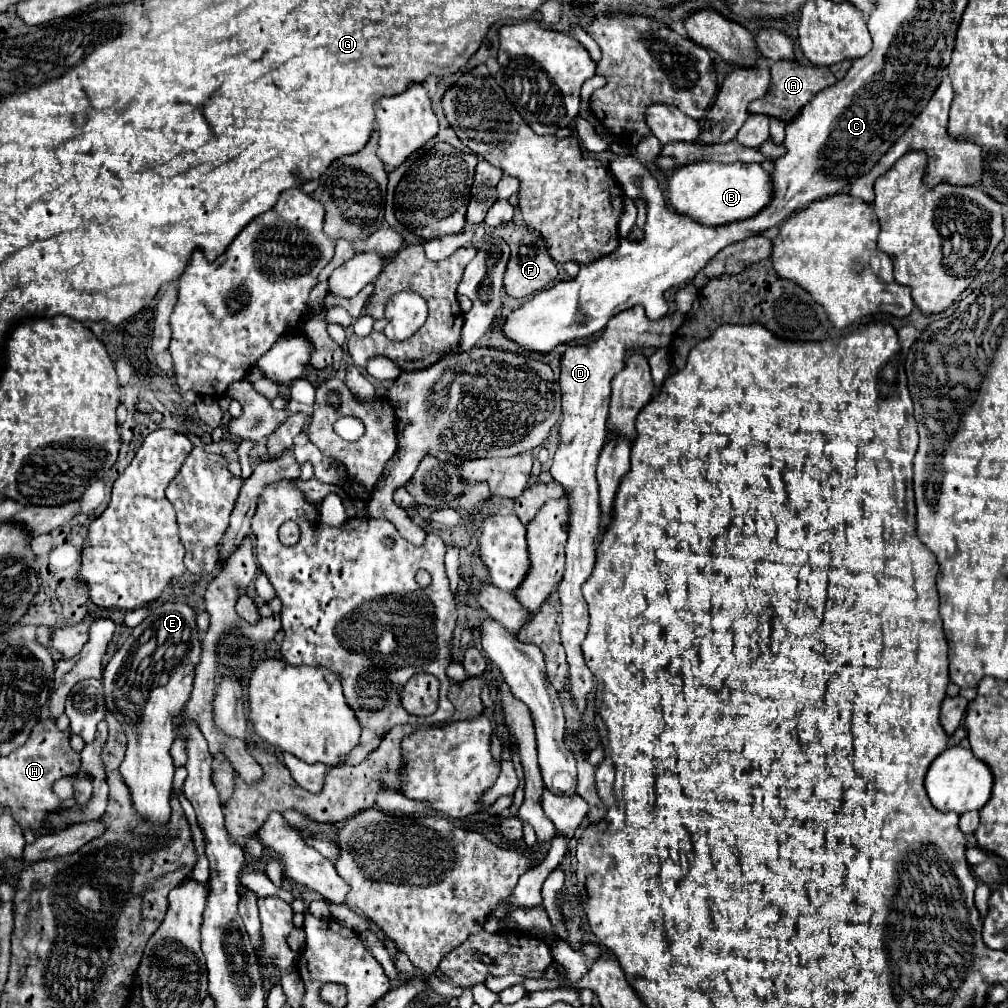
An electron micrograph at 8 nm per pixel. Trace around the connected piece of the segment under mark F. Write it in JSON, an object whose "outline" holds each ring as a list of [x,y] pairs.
{"outline":[[[506,223],[500,225],[492,231],[492,235],[502,237],[508,245],[510,245],[510,261],[504,273],[504,289],[510,297],[514,299],[524,299],[528,295],[534,295],[542,289],[546,289],[556,277],[558,277],[558,269],[554,265],[554,261],[548,255],[546,249],[546,241],[542,237],[538,237],[534,231],[530,231],[526,225],[516,225],[516,223]]]}

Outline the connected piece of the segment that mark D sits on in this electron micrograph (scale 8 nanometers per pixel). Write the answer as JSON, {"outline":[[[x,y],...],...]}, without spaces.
{"outline":[[[636,305],[632,309],[626,309],[624,313],[618,313],[616,317],[612,317],[606,325],[604,337],[586,343],[586,345],[574,345],[568,347],[562,361],[560,361],[560,393],[562,393],[562,425],[560,425],[560,445],[558,451],[554,455],[552,467],[550,467],[550,475],[562,483],[564,491],[570,497],[570,527],[568,527],[568,543],[566,543],[566,571],[564,571],[564,579],[558,585],[558,595],[560,595],[560,617],[562,617],[562,625],[560,625],[560,637],[562,637],[562,645],[566,649],[568,655],[568,691],[572,693],[572,699],[580,711],[580,715],[584,713],[586,707],[586,697],[594,687],[594,675],[590,673],[590,669],[584,663],[584,655],[582,655],[582,641],[586,637],[586,629],[588,629],[588,607],[586,601],[582,597],[582,583],[592,575],[594,563],[596,563],[596,541],[600,535],[600,507],[598,507],[598,483],[596,483],[596,463],[598,463],[598,455],[604,447],[606,441],[606,419],[608,419],[608,405],[610,405],[610,381],[614,379],[614,375],[624,369],[624,361],[626,361],[626,353],[632,349],[642,349],[642,347],[668,347],[672,341],[672,335],[676,333],[676,329],[682,325],[684,315],[680,315],[678,311],[672,315],[666,315],[658,321],[650,321],[644,313],[644,307]]]}

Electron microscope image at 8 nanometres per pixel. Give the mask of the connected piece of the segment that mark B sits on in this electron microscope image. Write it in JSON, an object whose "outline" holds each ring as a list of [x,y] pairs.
{"outline":[[[694,161],[676,169],[668,179],[668,197],[672,207],[702,225],[728,225],[732,221],[750,219],[768,207],[772,195],[772,175],[758,163]]]}

